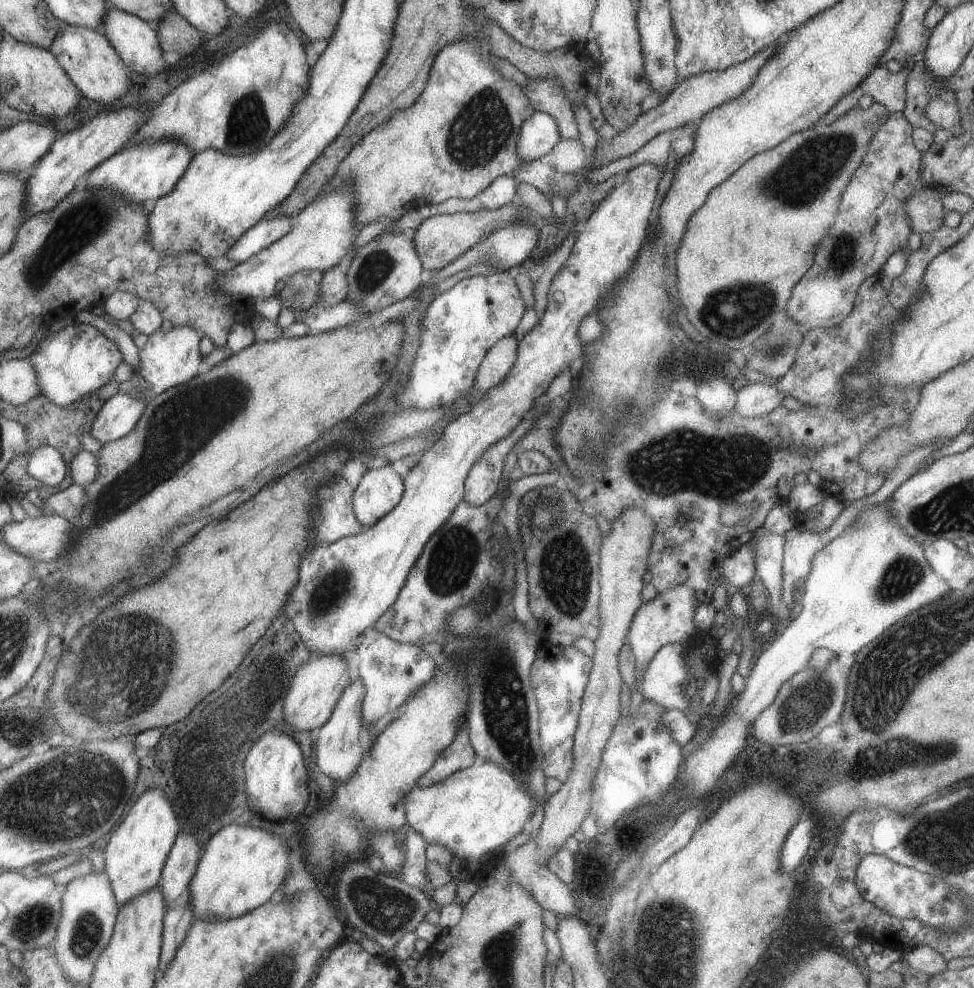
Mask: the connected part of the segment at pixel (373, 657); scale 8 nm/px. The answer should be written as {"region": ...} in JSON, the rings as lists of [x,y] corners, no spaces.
{"region":[[[373,625],[363,630],[355,654],[359,659],[357,674],[366,690],[360,712],[361,726],[365,729],[384,721],[386,714],[393,712],[414,690],[432,677],[438,663],[438,659],[429,657],[420,647],[394,641],[377,632]]]}

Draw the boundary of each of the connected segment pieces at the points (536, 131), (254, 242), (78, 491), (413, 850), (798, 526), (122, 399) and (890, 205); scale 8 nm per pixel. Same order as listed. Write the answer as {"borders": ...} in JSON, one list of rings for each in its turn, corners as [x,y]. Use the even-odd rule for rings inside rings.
{"borders":[[[[533,111],[521,123],[515,147],[517,158],[521,163],[527,163],[535,159],[548,158],[553,145],[560,139],[554,118],[543,111]]],[[[278,216],[270,219],[258,220],[250,229],[247,229],[232,246],[225,251],[224,256],[233,262],[243,262],[252,254],[267,248],[290,231],[293,218]]],[[[75,483],[62,491],[50,494],[40,502],[39,508],[43,515],[59,515],[67,520],[75,518],[80,508],[86,503],[85,491]]],[[[409,828],[406,831],[406,840],[404,842],[404,863],[398,876],[405,884],[418,888],[420,891],[427,892],[429,896],[434,887],[430,884],[426,869],[426,842],[420,834]]],[[[827,494],[821,502],[813,505],[809,510],[795,514],[794,528],[797,532],[809,531],[810,533],[825,530],[843,510],[841,497]]],[[[115,393],[97,411],[88,433],[101,445],[127,434],[139,420],[145,402]]],[[[902,111],[888,113],[888,116],[888,119],[878,126],[870,140],[866,155],[841,193],[834,223],[816,246],[811,268],[791,287],[785,312],[807,331],[839,324],[851,312],[855,295],[863,279],[875,274],[880,275],[883,263],[893,252],[907,251],[905,244],[910,226],[906,219],[904,202],[912,192],[922,186],[922,153],[912,143],[912,126]]]]}

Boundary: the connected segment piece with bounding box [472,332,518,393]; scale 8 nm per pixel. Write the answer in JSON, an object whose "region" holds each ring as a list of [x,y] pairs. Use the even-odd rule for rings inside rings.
{"region":[[[514,332],[495,341],[477,367],[472,388],[483,393],[499,384],[514,365],[517,347],[518,341],[515,339]]]}

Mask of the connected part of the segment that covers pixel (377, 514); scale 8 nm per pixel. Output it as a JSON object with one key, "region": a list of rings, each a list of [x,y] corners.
{"region":[[[390,463],[362,474],[352,494],[352,507],[359,524],[369,528],[383,518],[398,502],[404,484]]]}

